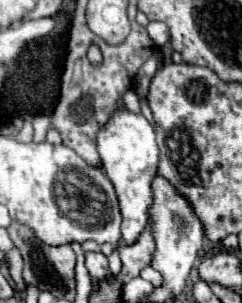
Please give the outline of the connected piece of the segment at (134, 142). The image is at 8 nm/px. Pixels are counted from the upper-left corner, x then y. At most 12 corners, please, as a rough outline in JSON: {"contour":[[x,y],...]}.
{"contour":[[120,108],[96,146],[122,210],[122,242],[148,224],[154,128]]}

